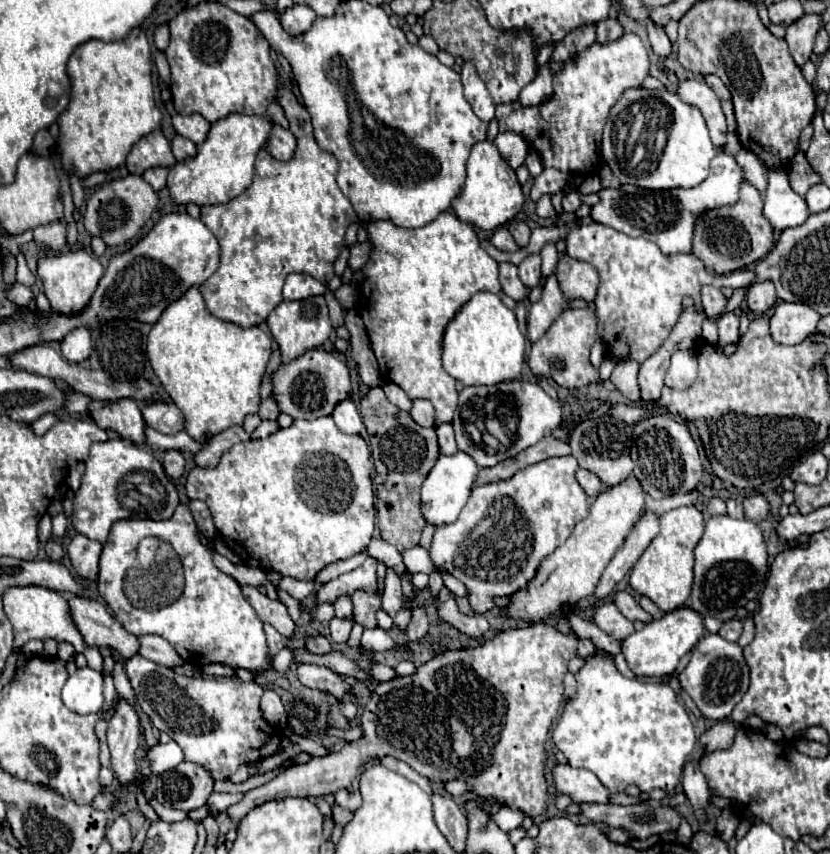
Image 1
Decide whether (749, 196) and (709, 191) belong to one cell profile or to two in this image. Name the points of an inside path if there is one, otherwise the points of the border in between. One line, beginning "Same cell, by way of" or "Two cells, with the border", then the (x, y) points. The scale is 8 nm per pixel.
Two cells, with the border (692, 252), (693, 229), (699, 215), (704, 210), (716, 209), (717, 207), (736, 203), (738, 201), (739, 187), (745, 180)

